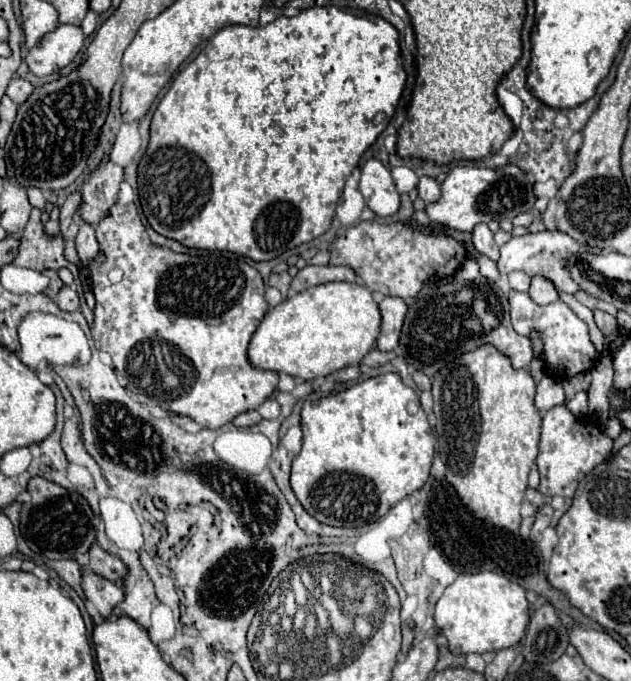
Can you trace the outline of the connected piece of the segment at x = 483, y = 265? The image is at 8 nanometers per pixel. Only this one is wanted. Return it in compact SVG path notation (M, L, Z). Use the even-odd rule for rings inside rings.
M478 256L476 262L478 262L478 266L480 266L480 274L482 274L484 278L488 278L488 280L492 280L492 282L496 282L496 280L500 278L500 272L498 272L496 262L492 262L492 260L486 258L486 256Z

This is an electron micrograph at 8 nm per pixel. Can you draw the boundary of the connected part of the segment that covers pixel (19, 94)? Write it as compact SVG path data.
M14 78L6 90L6 94L20 106L26 102L26 98L34 92L34 86L28 82L28 80L22 80L22 78Z

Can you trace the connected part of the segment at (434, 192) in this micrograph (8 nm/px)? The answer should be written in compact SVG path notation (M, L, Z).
M422 176L422 178L420 178L418 190L420 190L420 198L422 198L426 204L432 204L432 202L438 200L438 196L440 196L440 184L438 184L434 178L430 178L430 176Z

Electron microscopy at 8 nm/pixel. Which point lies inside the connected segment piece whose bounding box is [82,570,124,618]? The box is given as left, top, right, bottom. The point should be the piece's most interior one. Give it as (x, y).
(105, 595)

